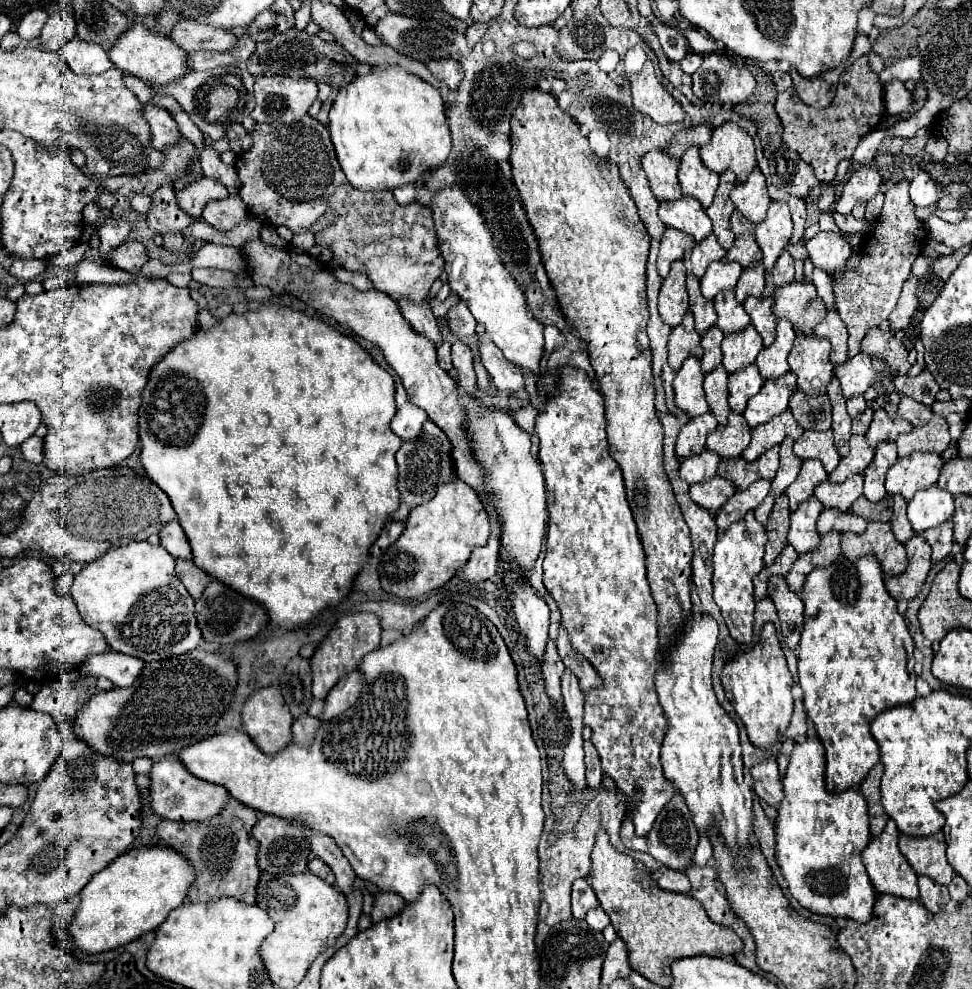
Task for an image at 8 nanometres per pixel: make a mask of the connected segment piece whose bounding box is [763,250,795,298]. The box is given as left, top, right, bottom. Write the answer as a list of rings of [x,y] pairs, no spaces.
[[[785,250],[785,252],[781,252],[781,256],[777,258],[775,268],[771,270],[771,274],[765,276],[767,284],[765,284],[763,296],[769,298],[769,296],[775,294],[775,290],[777,290],[779,286],[785,286],[785,284],[793,282],[793,274],[795,274],[795,270],[793,270],[793,258],[791,258],[791,254]]]

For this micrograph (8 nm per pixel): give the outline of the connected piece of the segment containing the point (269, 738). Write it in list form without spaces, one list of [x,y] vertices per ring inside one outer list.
[[[279,688],[257,690],[243,706],[243,726],[261,752],[275,756],[291,744],[293,716]]]

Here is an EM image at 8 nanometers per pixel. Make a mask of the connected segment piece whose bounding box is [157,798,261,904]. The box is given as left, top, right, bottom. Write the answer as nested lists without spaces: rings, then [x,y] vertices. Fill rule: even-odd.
[[[229,798],[225,810],[207,822],[183,824],[161,820],[157,832],[163,844],[181,850],[197,870],[197,880],[189,888],[191,902],[211,902],[231,896],[235,900],[255,904],[257,882],[261,876],[261,870],[257,866],[257,842],[251,836],[251,828],[255,826],[255,822],[257,812],[249,806],[243,806],[235,798]]]

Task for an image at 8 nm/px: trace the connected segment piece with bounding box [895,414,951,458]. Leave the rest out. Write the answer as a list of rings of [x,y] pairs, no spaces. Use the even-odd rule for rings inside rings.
[[[933,414],[931,422],[919,428],[913,428],[909,434],[903,434],[897,438],[899,458],[909,456],[911,452],[939,452],[943,454],[949,446],[949,428],[945,418]]]

